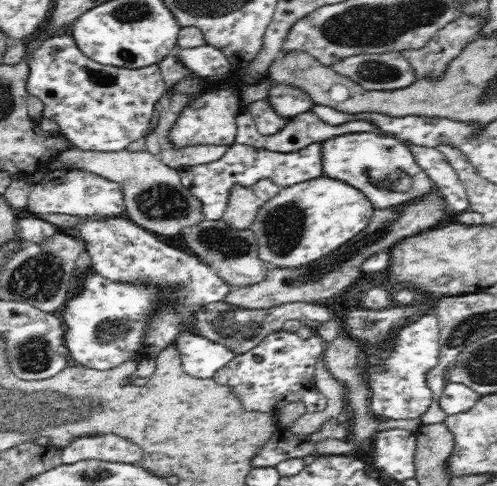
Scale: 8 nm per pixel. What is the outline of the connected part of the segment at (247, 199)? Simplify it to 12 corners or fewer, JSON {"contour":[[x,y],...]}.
{"contour":[[251,188],[230,190],[221,219],[250,229],[261,203]]}

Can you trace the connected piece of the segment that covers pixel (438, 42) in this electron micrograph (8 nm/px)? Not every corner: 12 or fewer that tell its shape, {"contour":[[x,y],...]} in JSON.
{"contour":[[462,14],[418,50],[401,53],[416,79],[439,79],[478,34],[481,16]]}

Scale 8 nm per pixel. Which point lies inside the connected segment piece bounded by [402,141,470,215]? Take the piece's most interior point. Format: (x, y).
(431, 160)

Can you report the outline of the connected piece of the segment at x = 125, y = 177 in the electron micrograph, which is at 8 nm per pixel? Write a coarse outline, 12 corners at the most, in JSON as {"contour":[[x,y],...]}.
{"contour":[[147,150],[56,159],[122,186],[123,216],[163,238],[205,220],[179,171]]}

